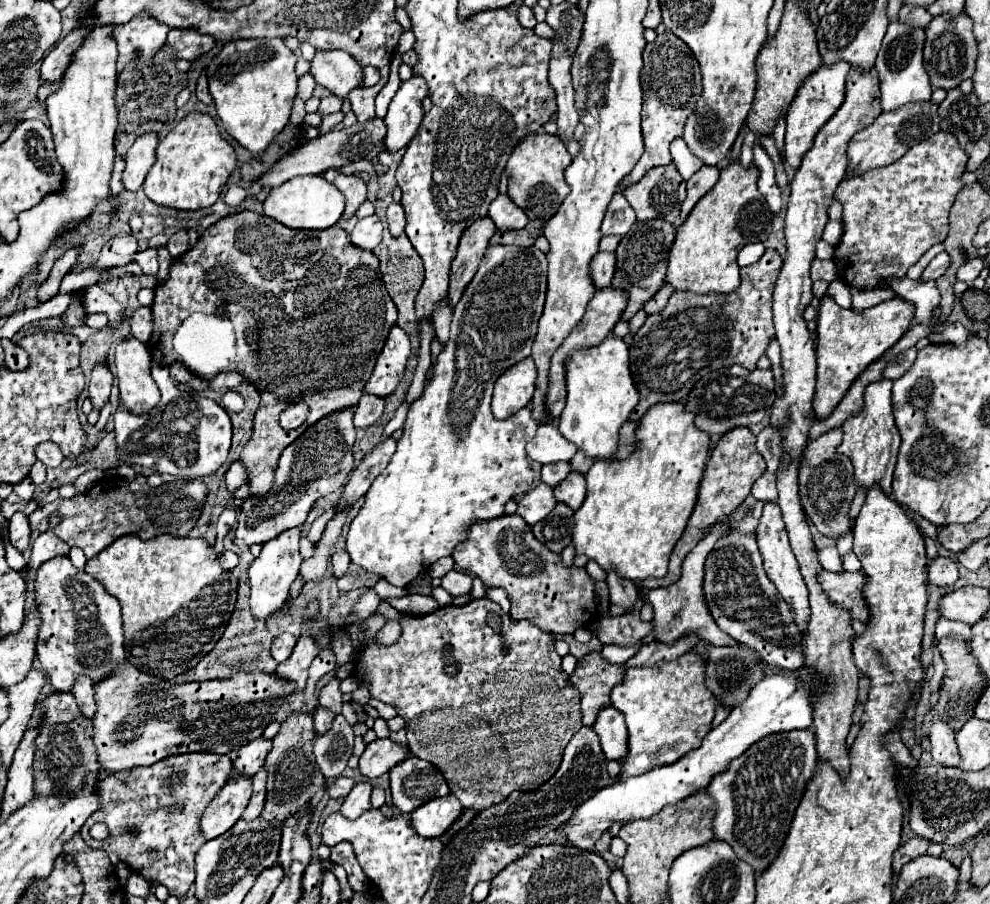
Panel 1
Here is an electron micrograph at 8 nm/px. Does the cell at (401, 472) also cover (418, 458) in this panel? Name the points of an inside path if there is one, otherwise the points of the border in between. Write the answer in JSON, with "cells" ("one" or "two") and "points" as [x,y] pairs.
{"cells":"one","points":[[409,466]]}

